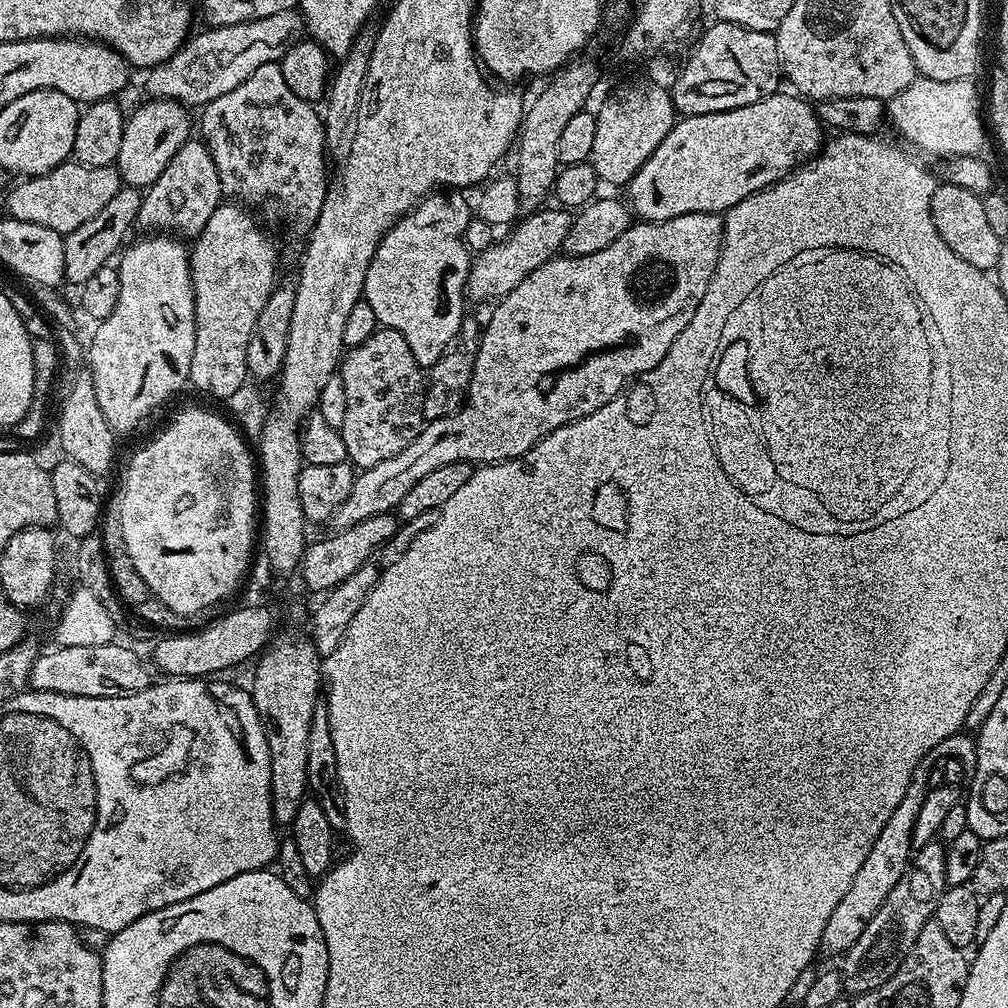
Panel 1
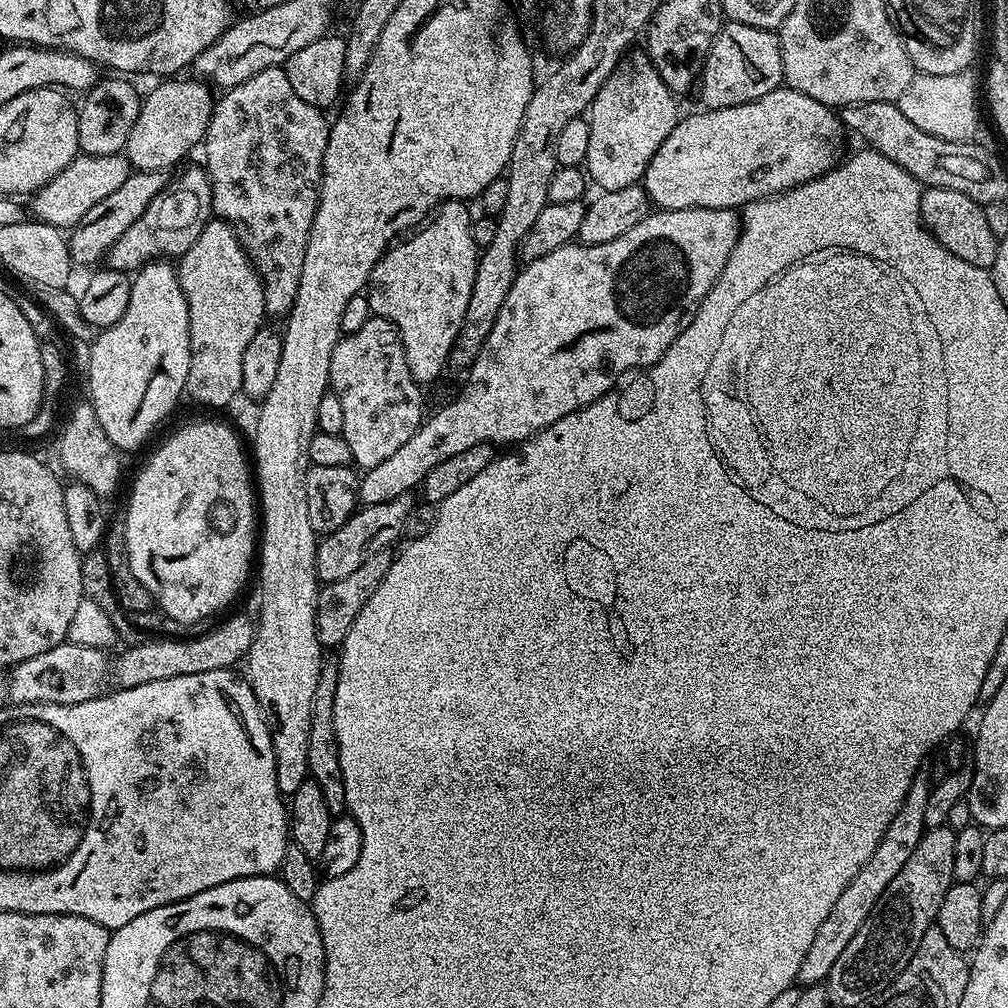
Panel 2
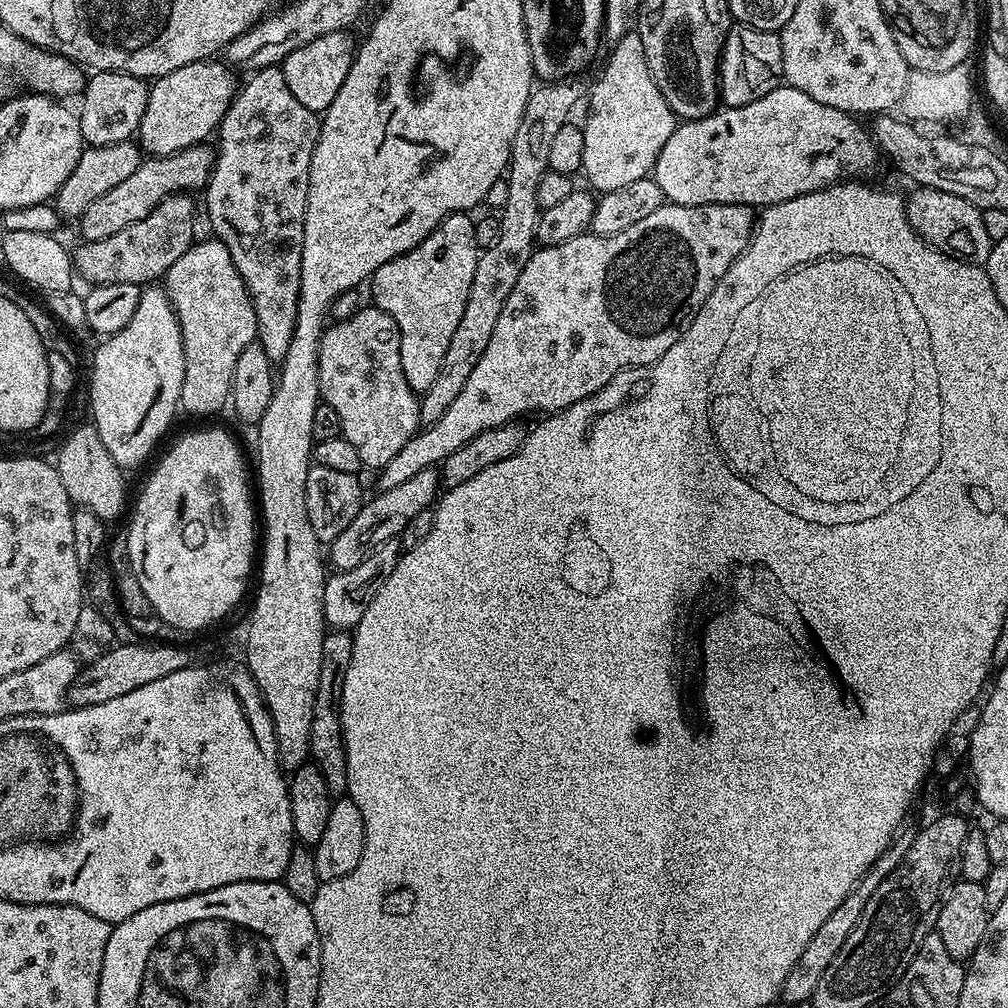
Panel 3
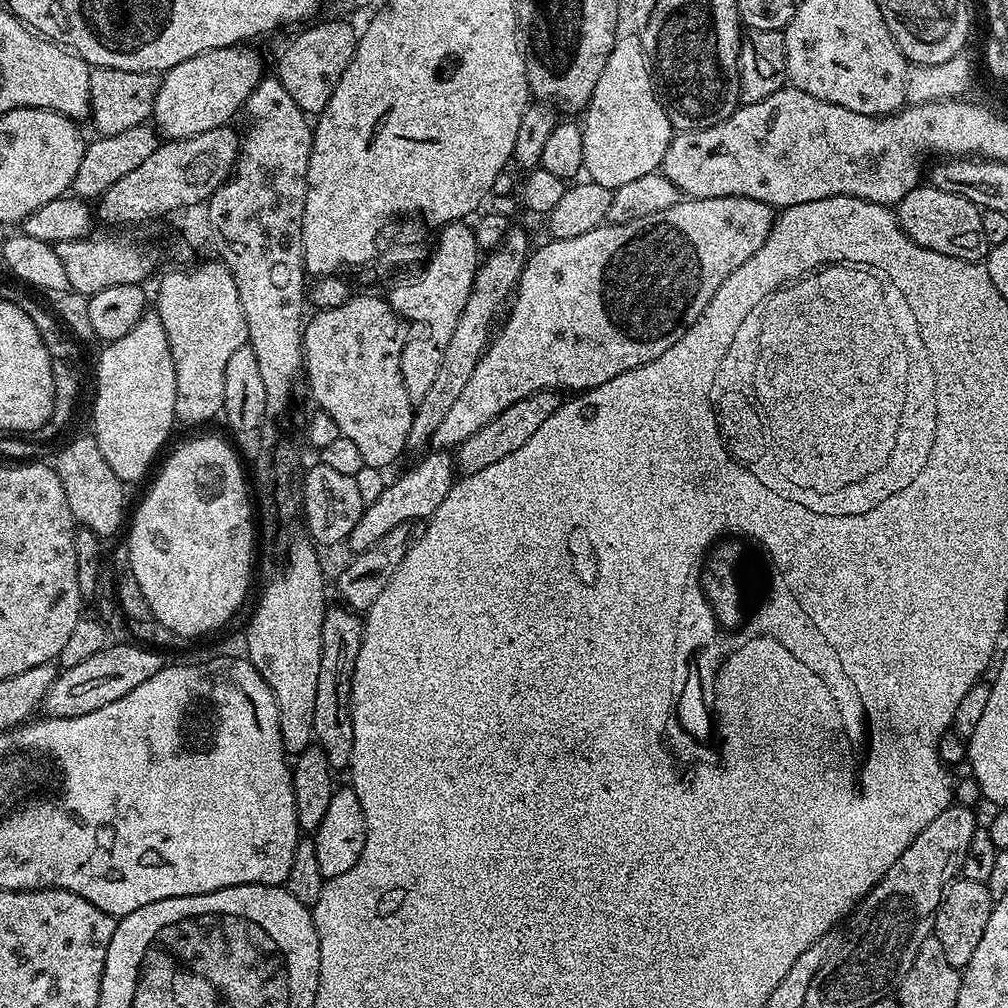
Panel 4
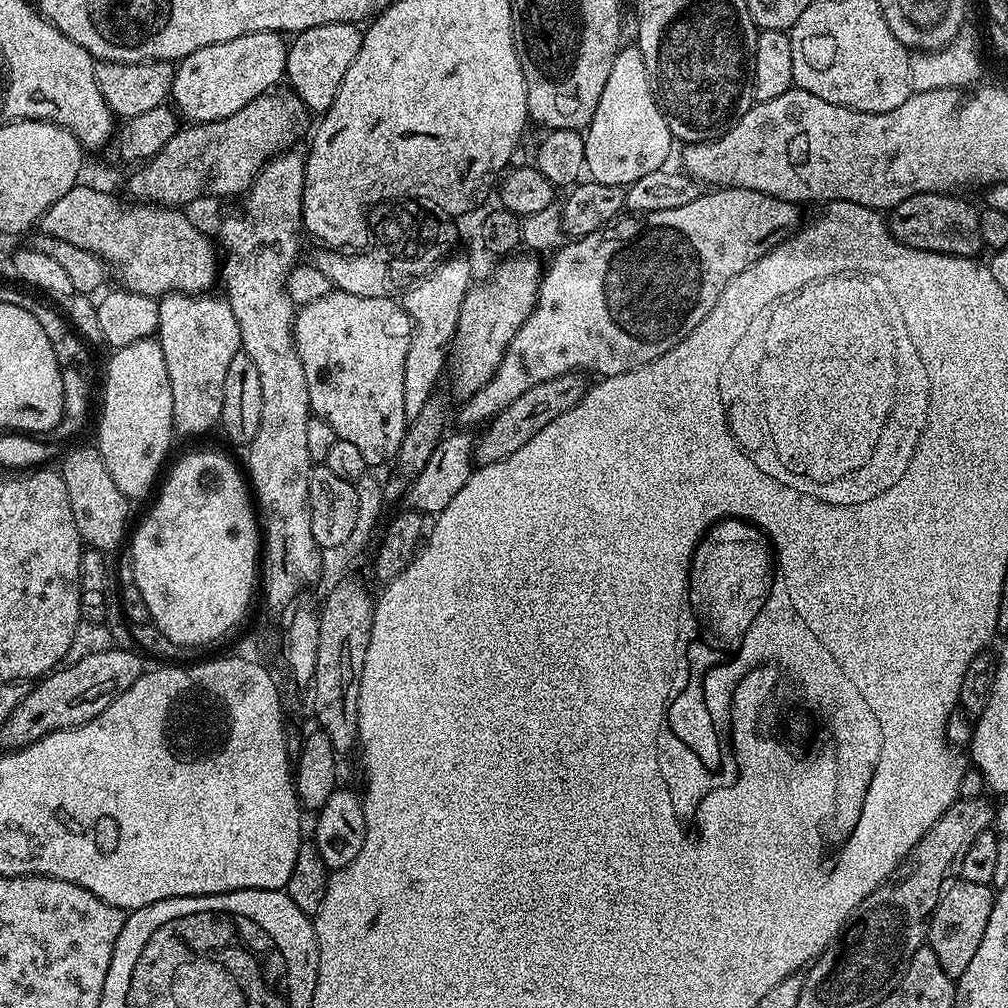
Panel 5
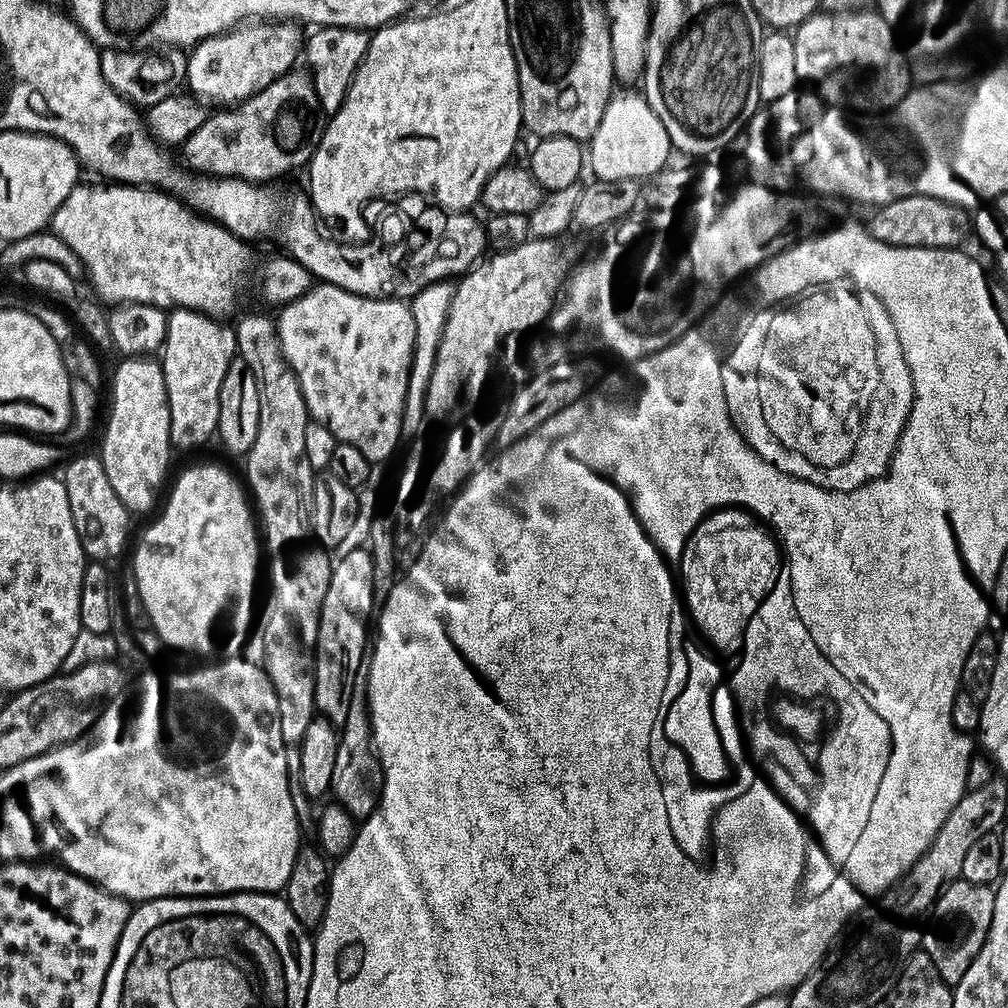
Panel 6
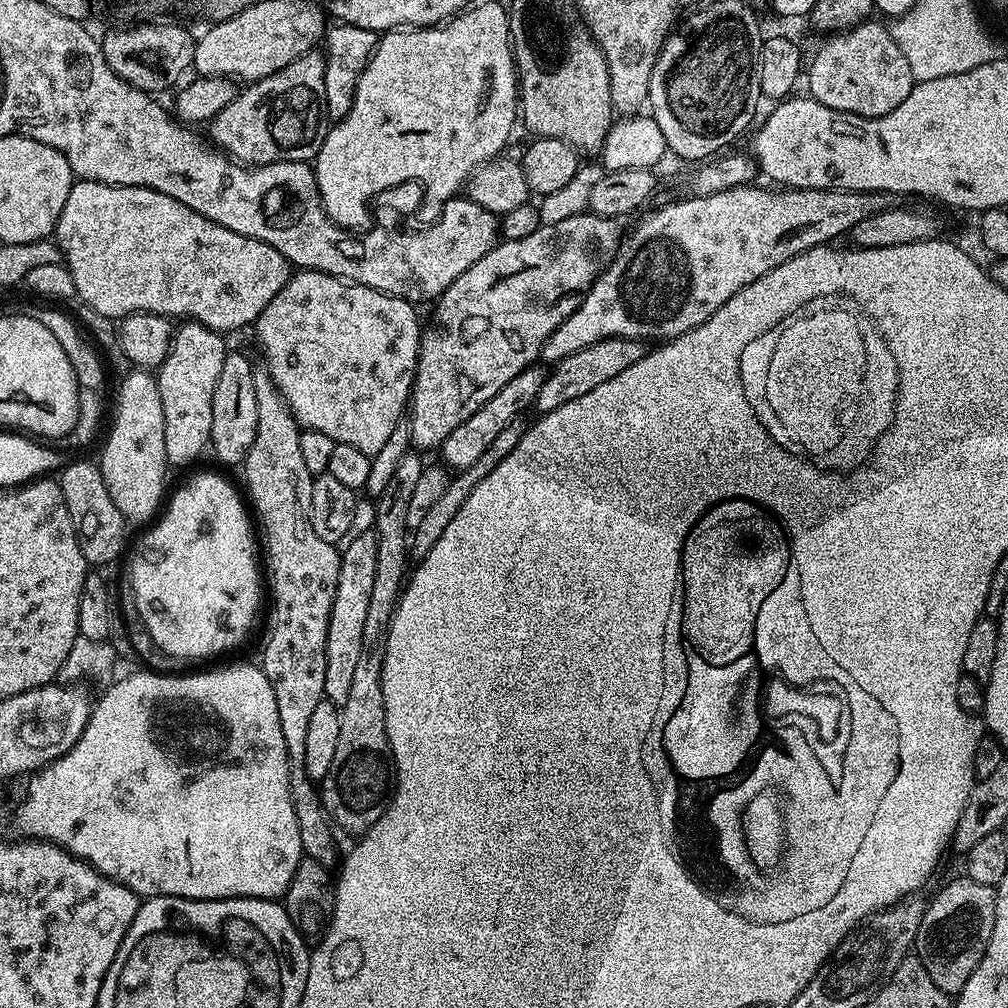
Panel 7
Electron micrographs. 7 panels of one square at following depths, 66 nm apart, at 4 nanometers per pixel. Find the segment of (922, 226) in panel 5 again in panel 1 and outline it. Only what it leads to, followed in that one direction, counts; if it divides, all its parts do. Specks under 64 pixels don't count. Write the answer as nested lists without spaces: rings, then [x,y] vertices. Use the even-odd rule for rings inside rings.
[[[937,183],[930,198],[930,218],[934,218],[934,227],[938,234],[942,234],[942,242],[946,242],[946,246],[950,246],[950,250],[954,250],[958,258],[970,262],[970,266],[975,268],[995,269],[1002,237],[994,234],[994,229],[990,227],[983,199],[977,193],[966,190],[966,186]]]

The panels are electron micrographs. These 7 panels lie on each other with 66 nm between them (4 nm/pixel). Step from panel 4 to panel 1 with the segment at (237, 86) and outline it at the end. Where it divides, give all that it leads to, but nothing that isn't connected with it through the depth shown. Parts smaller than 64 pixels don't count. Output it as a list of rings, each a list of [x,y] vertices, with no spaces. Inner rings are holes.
[[[152,98],[148,103],[136,109],[127,117],[124,125],[121,149],[115,162],[115,168],[121,181],[127,187],[137,190],[147,188],[162,174],[170,158],[191,137],[189,112],[185,105],[175,100]]]

